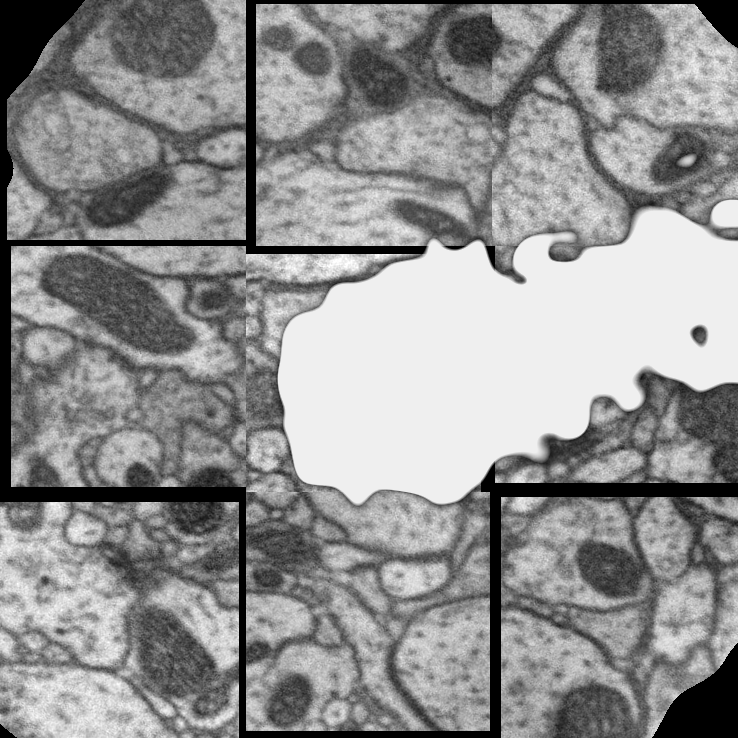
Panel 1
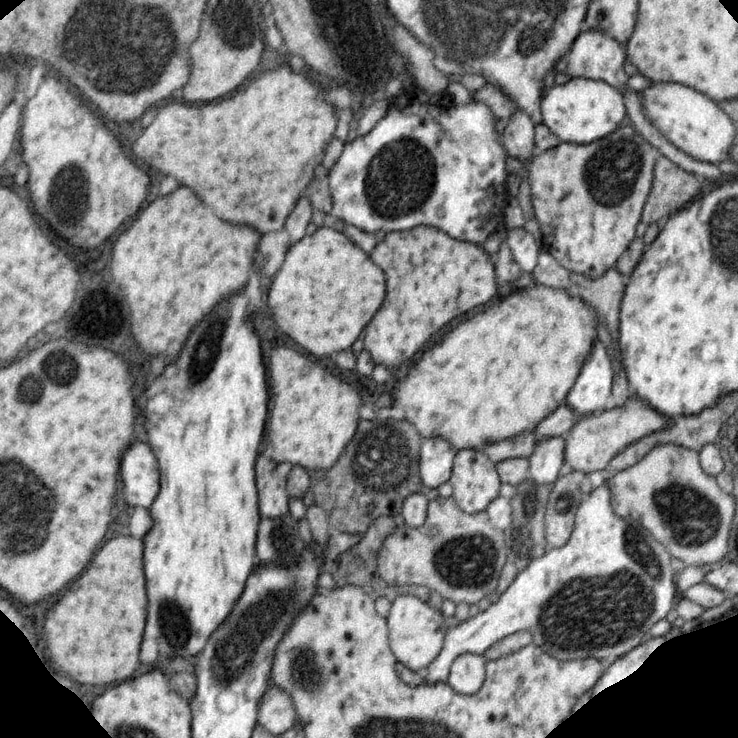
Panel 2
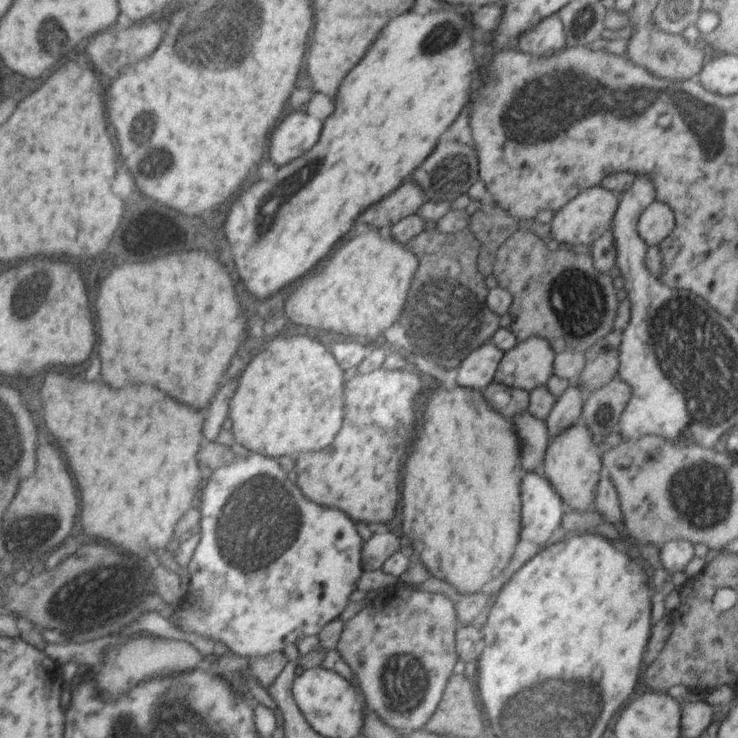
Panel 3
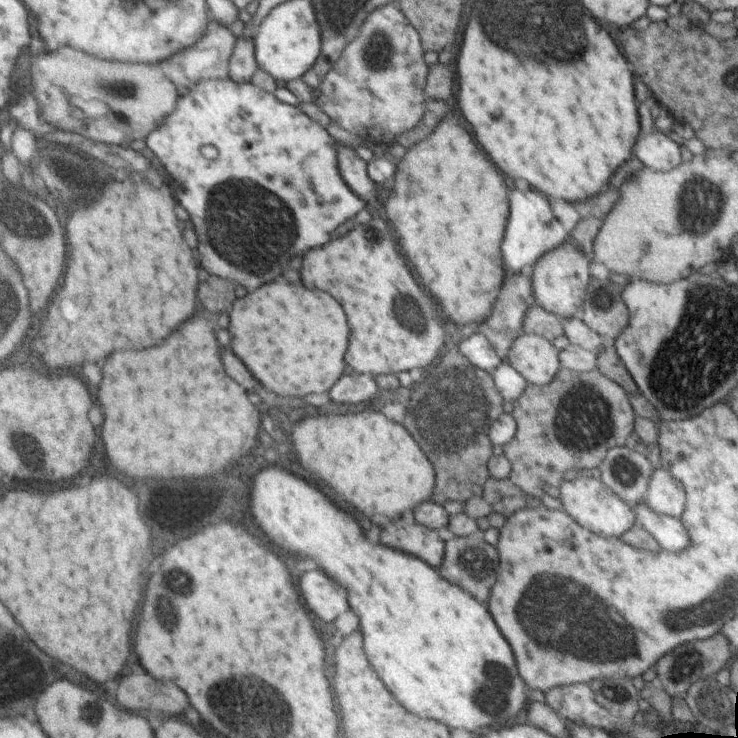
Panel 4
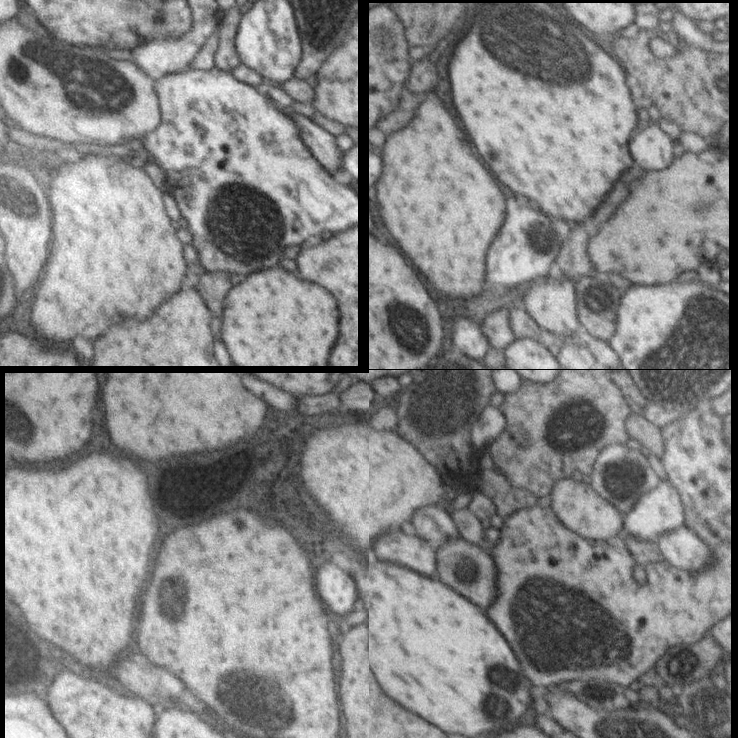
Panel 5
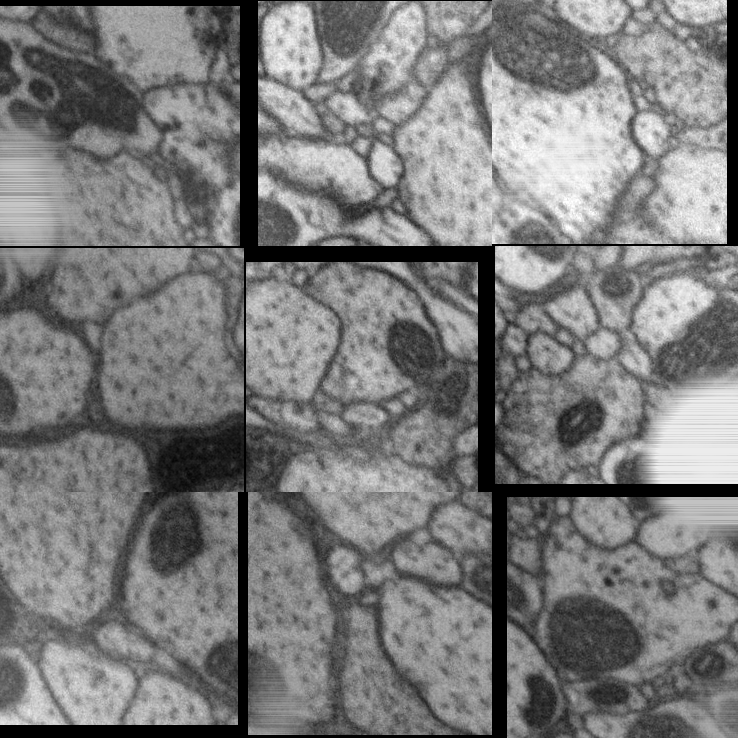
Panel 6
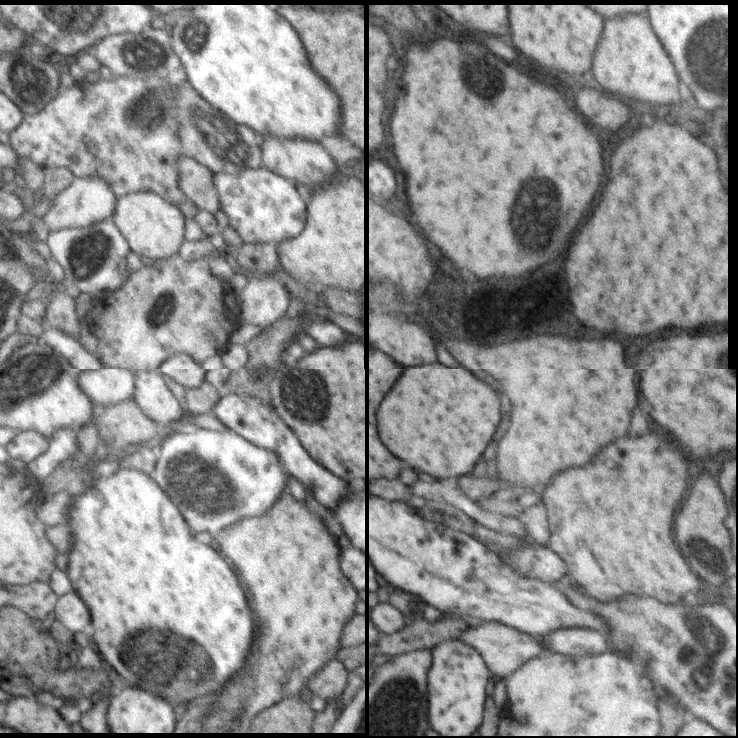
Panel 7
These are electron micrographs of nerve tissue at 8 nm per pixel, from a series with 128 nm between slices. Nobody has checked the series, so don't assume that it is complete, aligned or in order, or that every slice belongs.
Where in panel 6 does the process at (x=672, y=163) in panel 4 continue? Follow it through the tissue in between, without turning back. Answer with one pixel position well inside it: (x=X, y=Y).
(x=649, y=130)

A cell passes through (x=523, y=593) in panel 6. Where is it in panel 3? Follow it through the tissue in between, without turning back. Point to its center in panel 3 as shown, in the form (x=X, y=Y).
(x=449, y=172)

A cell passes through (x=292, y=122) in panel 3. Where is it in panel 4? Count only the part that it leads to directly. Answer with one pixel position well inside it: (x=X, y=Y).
(x=327, y=599)

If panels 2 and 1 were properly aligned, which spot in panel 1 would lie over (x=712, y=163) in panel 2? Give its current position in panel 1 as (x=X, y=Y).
(x=644, y=673)

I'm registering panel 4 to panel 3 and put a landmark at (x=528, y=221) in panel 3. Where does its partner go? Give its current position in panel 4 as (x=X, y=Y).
(x=541, y=502)

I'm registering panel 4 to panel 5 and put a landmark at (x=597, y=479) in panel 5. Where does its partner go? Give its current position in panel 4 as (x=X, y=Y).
(x=605, y=478)

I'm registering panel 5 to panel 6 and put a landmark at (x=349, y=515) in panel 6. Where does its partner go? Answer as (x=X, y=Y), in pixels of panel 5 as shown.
(x=351, y=523)

